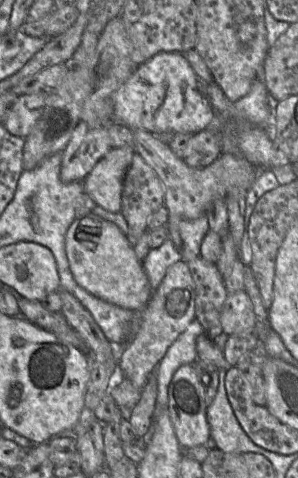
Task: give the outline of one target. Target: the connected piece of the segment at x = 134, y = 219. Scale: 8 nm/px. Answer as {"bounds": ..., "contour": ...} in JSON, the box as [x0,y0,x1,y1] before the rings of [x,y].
{"bounds":[121,152,164,245],"contour":[[[135,152],[122,186],[121,213],[129,230],[126,235],[133,245],[148,230],[147,222],[152,213],[163,205],[164,186],[151,166]]]}

